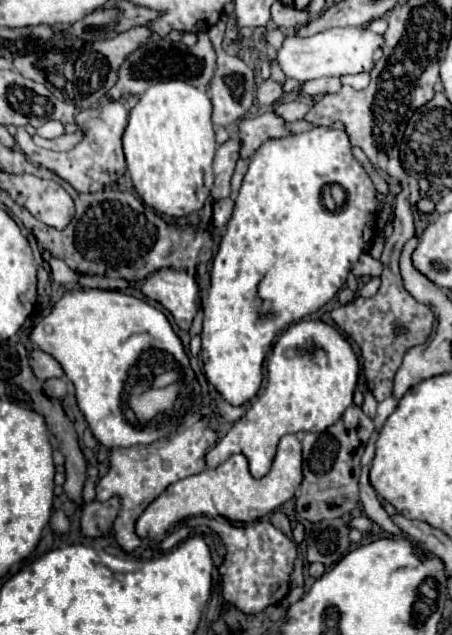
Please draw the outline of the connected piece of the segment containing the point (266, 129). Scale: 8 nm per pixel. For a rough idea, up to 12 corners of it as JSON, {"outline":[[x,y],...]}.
{"outline":[[275,112],[237,122],[239,156],[249,160],[263,142],[287,136]]}

